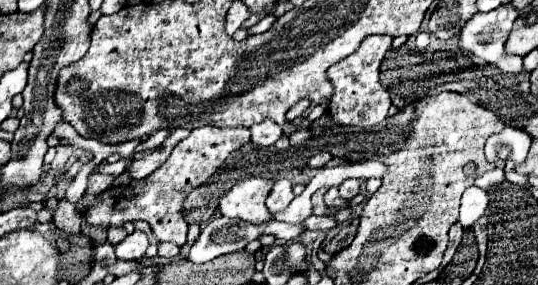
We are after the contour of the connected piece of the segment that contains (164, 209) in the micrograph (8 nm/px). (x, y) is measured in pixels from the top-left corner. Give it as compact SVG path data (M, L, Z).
M198 127L186 139L182 139L172 155L160 165L144 187L110 187L102 195L98 195L86 209L86 219L90 225L104 225L104 227L122 227L126 222L146 221L152 227L152 233L158 241L170 241L176 245L186 243L188 223L182 217L182 201L184 197L198 185L206 183L212 173L216 173L226 157L240 149L244 143L250 141L250 131L244 127L222 129L222 127Z

